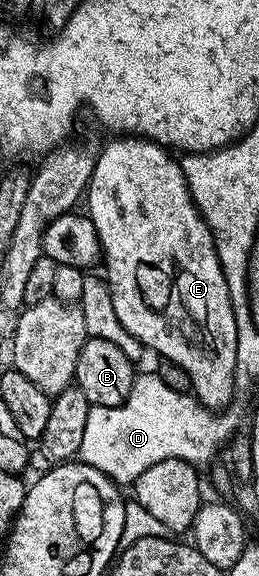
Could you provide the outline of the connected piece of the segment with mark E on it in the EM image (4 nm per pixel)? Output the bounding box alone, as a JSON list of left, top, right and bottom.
[86,138,238,410]

